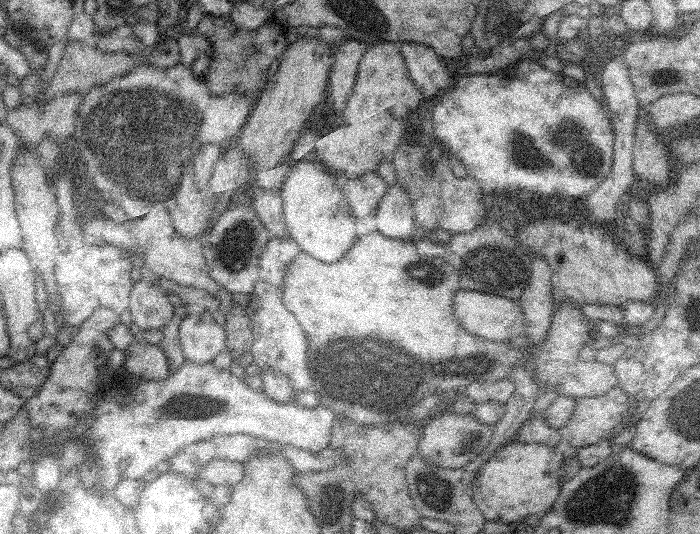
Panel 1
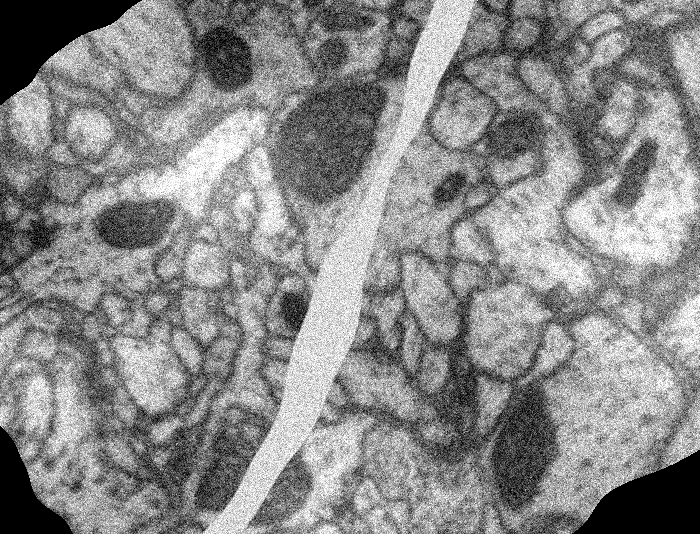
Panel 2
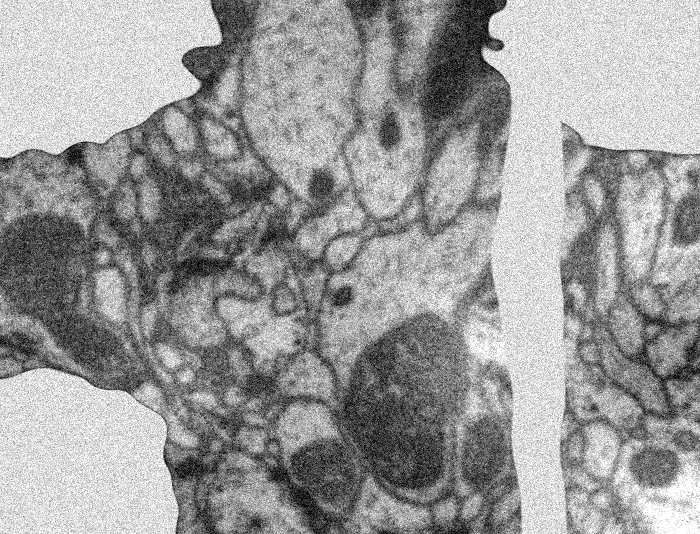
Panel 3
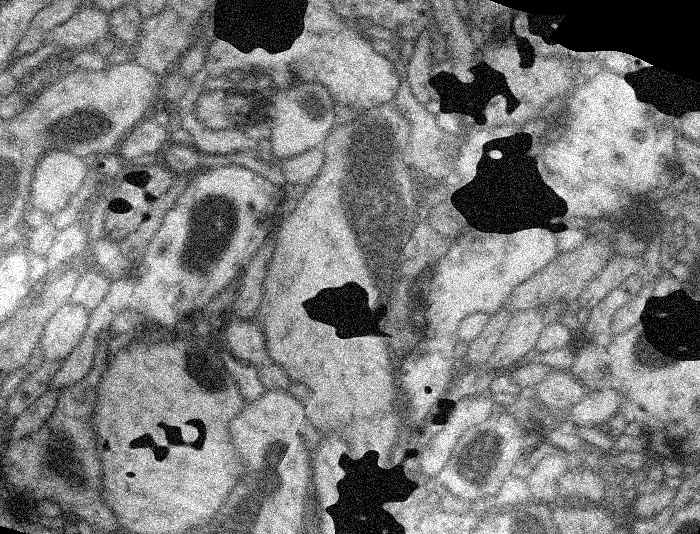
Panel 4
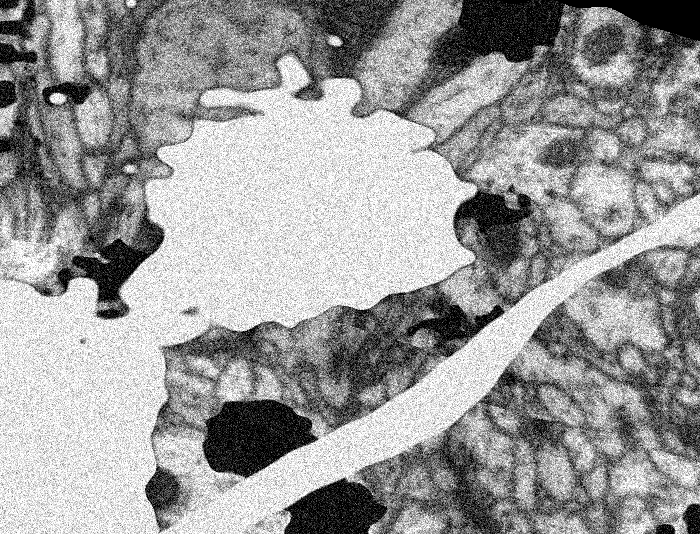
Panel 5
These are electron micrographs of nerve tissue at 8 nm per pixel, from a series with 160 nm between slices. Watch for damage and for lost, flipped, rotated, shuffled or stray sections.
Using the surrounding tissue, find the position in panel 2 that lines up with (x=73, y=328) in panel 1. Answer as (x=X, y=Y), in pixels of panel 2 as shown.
(x=105, y=343)

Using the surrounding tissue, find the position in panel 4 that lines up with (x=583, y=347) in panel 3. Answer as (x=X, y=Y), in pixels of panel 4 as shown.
(x=461, y=320)

